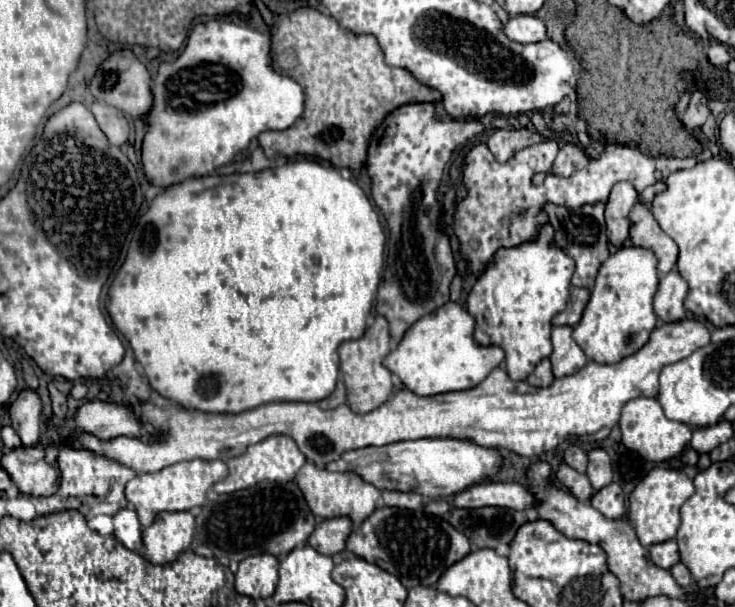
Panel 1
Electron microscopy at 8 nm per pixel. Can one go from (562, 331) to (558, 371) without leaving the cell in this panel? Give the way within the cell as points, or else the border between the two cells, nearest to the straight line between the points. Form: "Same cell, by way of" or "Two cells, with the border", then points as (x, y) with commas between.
Same cell, by way of (558, 368)

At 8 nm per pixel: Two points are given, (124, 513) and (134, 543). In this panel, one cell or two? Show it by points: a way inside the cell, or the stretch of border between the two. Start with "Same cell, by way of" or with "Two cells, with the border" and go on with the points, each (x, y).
Same cell, by way of (132, 529)

